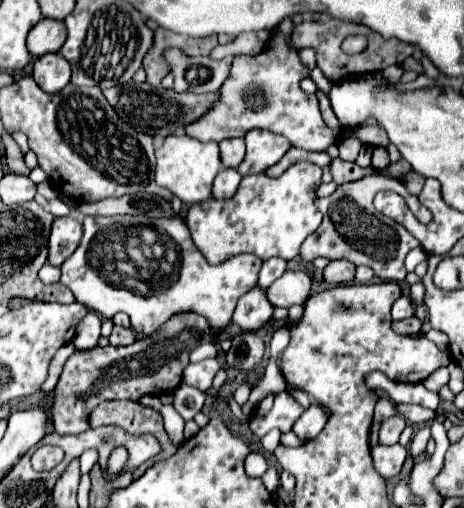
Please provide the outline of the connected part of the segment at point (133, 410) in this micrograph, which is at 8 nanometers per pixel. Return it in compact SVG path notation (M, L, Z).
M102 402L98 404L90 414L90 426L102 426L102 424L116 424L128 430L130 434L142 434L152 432L162 446L162 452L158 454L158 460L170 458L176 448L172 446L160 412L142 406L140 402Z

